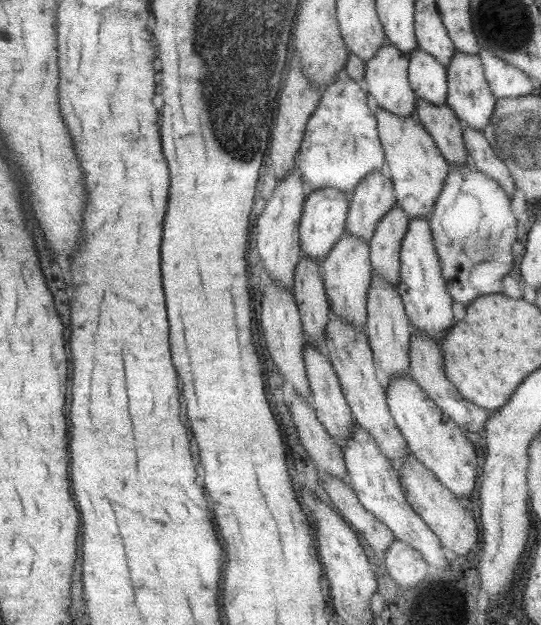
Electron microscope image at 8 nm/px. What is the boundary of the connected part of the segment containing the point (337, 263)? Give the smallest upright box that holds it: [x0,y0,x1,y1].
[324,233,373,330]

